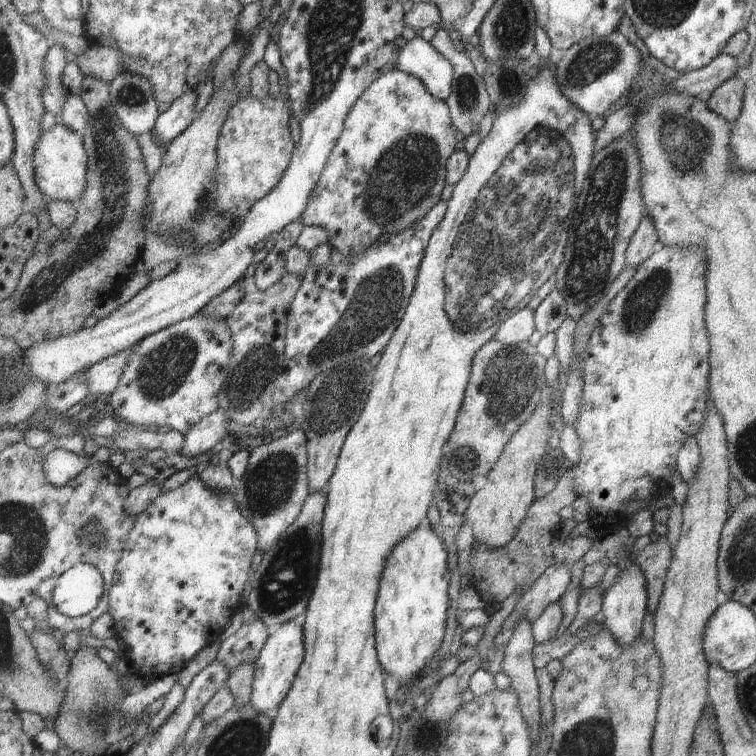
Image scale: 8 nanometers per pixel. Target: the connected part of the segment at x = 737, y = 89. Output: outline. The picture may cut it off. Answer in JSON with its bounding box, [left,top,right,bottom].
[705,76,744,124]

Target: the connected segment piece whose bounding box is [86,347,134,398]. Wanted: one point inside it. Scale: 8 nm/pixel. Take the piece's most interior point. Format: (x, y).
(103, 379)

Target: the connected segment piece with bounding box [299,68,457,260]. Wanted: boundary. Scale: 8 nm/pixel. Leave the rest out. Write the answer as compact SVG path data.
M399 68L383 74L381 78L378 78L365 90L363 96L353 106L352 112L349 113L343 136L337 142L336 149L333 150L331 157L328 159L324 173L321 174L320 182L313 190L312 198L309 200L307 209L299 222L303 227L323 228L328 233L330 244L345 257L345 260L362 254L364 251L371 249L378 241L380 244L381 241L385 240L384 237L405 233L408 229L416 226L429 215L433 208L440 204L441 194L445 190L446 177L448 176L448 161L455 153L455 148L457 148L457 128L453 122L448 103L433 96L420 78L403 72Z

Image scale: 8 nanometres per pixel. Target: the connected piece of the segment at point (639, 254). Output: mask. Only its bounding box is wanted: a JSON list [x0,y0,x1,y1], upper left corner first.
[626,216,657,267]

